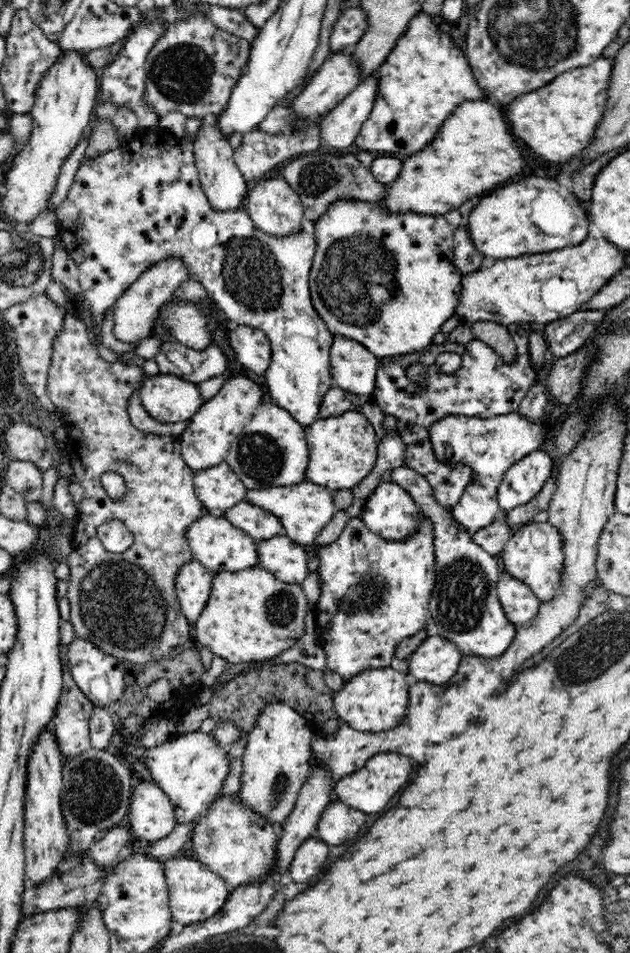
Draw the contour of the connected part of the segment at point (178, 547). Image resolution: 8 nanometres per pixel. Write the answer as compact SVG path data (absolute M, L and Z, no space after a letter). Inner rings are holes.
M66 312L65 320L61 333L57 334L57 339L53 340L53 358L50 363L49 375L47 378L47 394L50 397L56 410L61 416L61 420L65 428L69 432L68 439L65 443L66 455L69 457L71 466L74 469L72 480L78 482L80 486L84 487L83 499L78 506L77 523L75 524L75 530L71 536L71 551L67 556L67 563L70 568L70 579L67 588L67 597L69 605L71 606L71 613L69 621L74 627L75 637L86 638L86 641L94 642L94 645L98 646L98 649L102 649L104 653L108 653L114 656L116 659L126 659L130 663L146 664L154 661L162 661L165 656L176 654L181 649L193 644L192 629L193 624L187 620L183 615L180 603L176 596L176 587L174 586L174 576L178 572L178 568L182 564L188 564L192 562L193 554L190 548L190 543L187 542L186 528L194 522L209 514L209 510L202 504L201 500L198 500L193 487L193 478L195 471L192 470L183 459L181 455L180 436L156 436L156 434L145 434L144 431L140 431L132 425L130 417L126 407L128 406L128 399L132 396L135 390L139 390L144 382L144 369L138 365L128 365L121 363L107 362L104 357L101 356L96 345L92 343L90 332L87 330L86 325L81 321L79 316L74 316L70 312ZM105 472L116 472L124 478L126 481L126 494L122 496L122 500L112 500L103 489L100 475ZM110 520L121 520L130 532L133 534L133 543L128 550L121 552L120 554L111 554L103 547L103 544L96 535L98 526Z

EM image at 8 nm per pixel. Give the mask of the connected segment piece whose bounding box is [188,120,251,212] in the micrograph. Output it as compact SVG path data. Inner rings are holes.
M217 120L214 125L203 123L199 133L188 144L188 149L194 156L199 182L210 205L218 212L243 207L246 204L251 184L246 183L242 177L234 159L234 149L230 146L230 141L225 137L225 133L217 127Z

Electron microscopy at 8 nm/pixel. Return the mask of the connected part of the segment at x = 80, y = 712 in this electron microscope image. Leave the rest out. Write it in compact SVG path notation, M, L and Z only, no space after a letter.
M64 645L60 648L64 672L63 687L56 717L51 725L64 762L91 748L89 721L95 708L71 676L67 665L68 650L69 647Z

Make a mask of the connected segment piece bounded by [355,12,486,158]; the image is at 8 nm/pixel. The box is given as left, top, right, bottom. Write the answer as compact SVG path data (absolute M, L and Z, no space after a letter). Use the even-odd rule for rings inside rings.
M418 13L410 20L393 51L378 72L378 92L374 108L356 137L356 146L375 155L402 154L402 158L426 148L442 122L464 100L484 100L486 96L474 80L464 48L454 45L454 22L440 15Z

